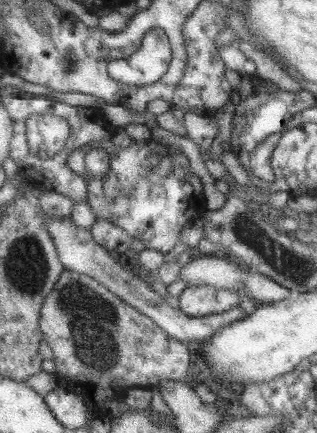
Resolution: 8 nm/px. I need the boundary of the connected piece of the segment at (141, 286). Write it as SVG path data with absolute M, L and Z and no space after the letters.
M43 213L46 229L49 230L53 244L56 246L58 257L66 270L83 273L104 285L118 299L126 302L130 307L137 309L142 315L149 317L162 331L180 342L197 341L202 343L222 326L242 319L246 314L238 307L233 307L218 314L208 314L200 317L190 317L169 305L165 296L159 296L146 282L142 282L119 258L109 254L101 245L98 245L88 229L82 229L73 224L69 216L51 217Z

